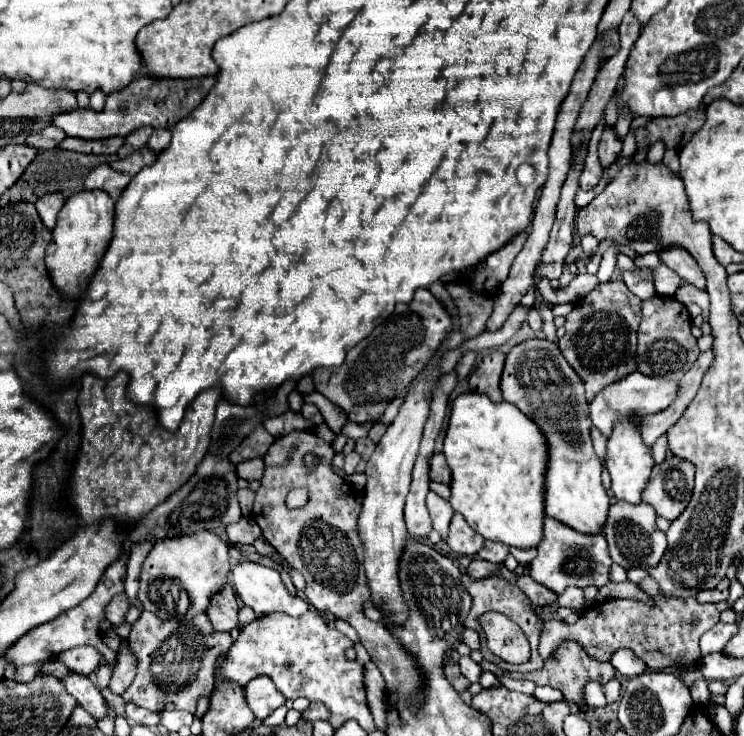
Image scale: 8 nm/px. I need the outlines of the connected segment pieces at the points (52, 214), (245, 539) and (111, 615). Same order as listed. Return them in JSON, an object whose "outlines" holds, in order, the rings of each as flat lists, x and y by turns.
{"outlines":[[[60,192,46,194,46,196,42,196,42,198,36,202,36,210,38,210,38,214,40,214,40,218,42,218,42,222,44,222,44,226,46,226,48,230,54,228,56,216,58,216,58,212,60,212,62,206,64,206,64,196,62,196]],[[244,516,236,524,230,524,226,528,226,532,228,532,228,540,232,544,254,544,254,540,258,540,262,536,260,526,252,518,248,518,248,516]],[[120,594,120,596,114,596,110,602,108,602,108,608,106,608,106,620,114,626,120,626,124,622,124,616,128,612,128,600,126,600,126,594]]]}

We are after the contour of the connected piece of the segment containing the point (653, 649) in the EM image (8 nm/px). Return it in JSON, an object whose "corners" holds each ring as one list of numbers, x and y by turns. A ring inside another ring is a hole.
{"corners":[[650,576,642,578,638,588,642,592,648,594,648,602,642,600,606,600,606,602,596,602,598,606,588,608,580,620,576,624,566,624,564,620,548,620,544,622,544,630,540,636,540,656,546,660,564,640,576,640,578,644,582,644,582,648,588,652,588,656,592,656,598,662,608,662,610,656,618,650,618,648,630,648,650,670,666,670,666,668,674,668,674,666,686,666,686,668,696,668,700,664,700,646,698,640,700,636,710,630,718,620,720,620,720,610,716,608,716,604,700,604,696,598,668,598,660,592,660,586,656,584,656,580,652,580]]}

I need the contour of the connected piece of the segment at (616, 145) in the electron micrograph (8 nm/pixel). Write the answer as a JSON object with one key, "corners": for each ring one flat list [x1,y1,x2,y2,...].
{"corners":[[604,128,602,138,600,138,600,146,598,146,602,166,610,168,618,160,620,152,622,152,622,142,616,138,614,128]]}

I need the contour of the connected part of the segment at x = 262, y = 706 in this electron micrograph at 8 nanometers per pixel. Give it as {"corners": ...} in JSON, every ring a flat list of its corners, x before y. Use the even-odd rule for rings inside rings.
{"corners":[[258,676,256,680,252,680,246,688,246,702,252,708,254,716,264,720,266,716,270,716,278,706,286,704,286,698,280,696,280,692,276,690,276,686,272,684,272,680]]}

